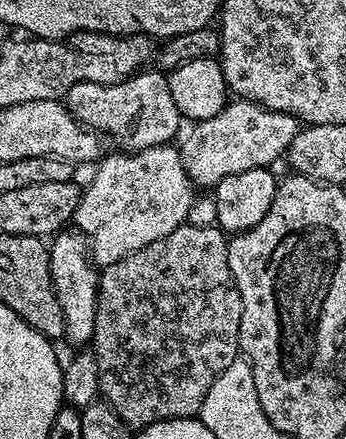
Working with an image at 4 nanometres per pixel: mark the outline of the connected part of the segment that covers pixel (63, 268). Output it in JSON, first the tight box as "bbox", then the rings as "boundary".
{"bbox":[49,229,99,348],"boundary":[[[62,229],[50,241],[49,265],[56,298],[63,309],[64,339],[77,345],[77,348],[88,345],[93,338],[99,279],[98,269],[94,266],[88,250],[88,240],[76,229]]]}

